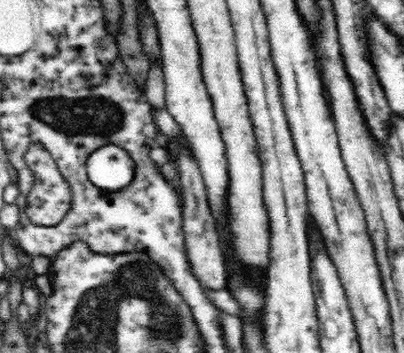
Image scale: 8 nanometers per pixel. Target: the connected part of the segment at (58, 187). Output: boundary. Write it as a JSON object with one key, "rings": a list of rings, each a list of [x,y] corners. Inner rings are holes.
{"rings":[[[33,142],[24,155],[24,162],[34,179],[31,184],[32,189],[27,193],[26,208],[23,212],[29,216],[33,224],[39,226],[53,226],[61,222],[70,208],[71,189],[58,171],[51,153],[41,142]]]}

